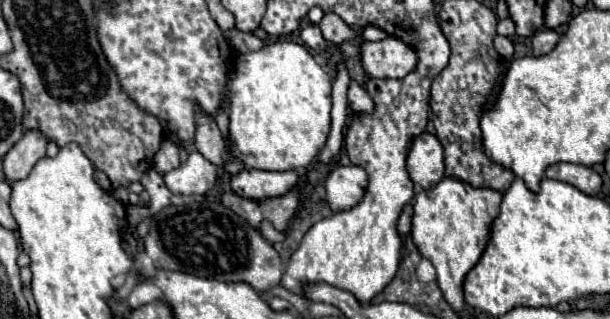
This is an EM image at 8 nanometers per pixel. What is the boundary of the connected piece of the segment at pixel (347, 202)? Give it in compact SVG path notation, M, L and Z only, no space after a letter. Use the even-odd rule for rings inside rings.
M339 165L335 167L325 183L327 203L337 211L345 211L359 203L367 187L367 171L359 165Z

